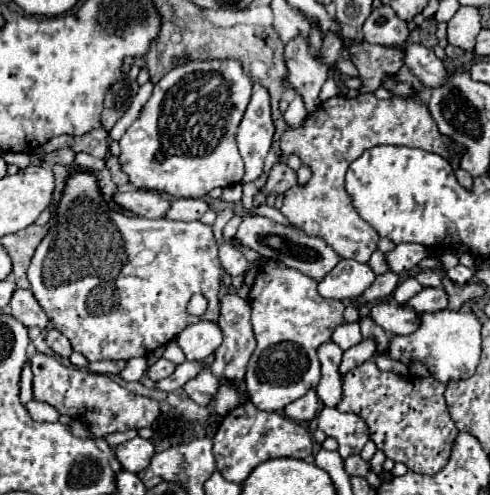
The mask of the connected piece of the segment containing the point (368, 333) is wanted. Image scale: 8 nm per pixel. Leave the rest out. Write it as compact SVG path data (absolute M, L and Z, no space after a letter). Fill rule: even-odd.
M365 316L361 320L361 334L363 334L363 338L373 338L377 342L375 354L385 354L387 352L387 348L389 348L389 334L379 324L375 324L369 316Z

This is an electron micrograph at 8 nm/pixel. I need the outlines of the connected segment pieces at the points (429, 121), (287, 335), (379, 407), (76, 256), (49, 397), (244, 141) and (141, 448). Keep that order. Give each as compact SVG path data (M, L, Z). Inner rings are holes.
M359 94L357 98L335 96L321 102L301 126L287 126L281 134L281 160L297 154L313 174L309 184L285 192L281 212L295 228L323 238L339 256L353 258L357 262L369 262L371 254L377 250L379 234L373 226L359 218L355 206L351 206L351 196L345 190L345 172L347 166L367 148L381 144L421 148L447 160L451 158L443 136L439 134L439 128L427 110L427 104L421 100L403 100L399 96L379 100L375 94Z
M267 260L255 278L251 290L251 324L257 348L245 374L245 392L249 402L265 412L281 412L289 402L315 388L321 378L317 348L331 340L331 330L343 324L345 304L325 300L317 294L317 282L283 266L279 260Z
M367 360L343 376L343 396L337 404L337 410L353 412L353 414L361 416L369 426L371 440L393 462L403 462L413 472L419 472L419 474L437 474L447 464L449 454L451 454L451 444L459 434L449 416L443 392L445 392L445 384L437 382L433 376L403 378L403 376L397 376L395 372L381 372L373 360Z
M83 170L67 180L55 224L35 250L27 278L33 296L45 310L53 328L65 334L73 350L81 352L89 362L147 356L155 348L171 342L185 326L199 320L217 322L219 318L221 264L211 226L201 220L175 222L169 218L141 218L111 210L99 194L97 178ZM147 252L151 252L153 258L145 258ZM197 292L209 298L209 308L203 316L191 316L187 312L187 302Z
M37 352L31 358L31 366L35 376L33 396L37 400L55 406L59 414L69 414L73 418L83 420L95 438L103 438L105 434L111 432L127 432L127 430L139 430L143 426L151 426L161 412L159 402L139 394L131 394L129 390L113 382L109 376L79 370L75 366L65 366L47 354Z
M259 88L253 92L251 102L237 130L239 152L245 160L243 182L253 182L261 174L263 160L273 142L273 134L275 134L275 126L271 120L269 94L265 88Z
M135 436L133 440L127 440L119 446L115 446L115 458L119 460L121 468L127 472L141 472L149 466L149 460L153 456L153 444L141 436Z

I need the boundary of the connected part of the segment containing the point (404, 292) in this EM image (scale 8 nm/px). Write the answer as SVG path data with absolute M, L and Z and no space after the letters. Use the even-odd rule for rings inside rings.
M405 278L405 280L395 288L393 300L395 300L397 304L401 304L401 306L407 306L407 302L409 302L417 292L421 292L421 290L423 290L423 286L419 286L419 282L417 282L415 278Z

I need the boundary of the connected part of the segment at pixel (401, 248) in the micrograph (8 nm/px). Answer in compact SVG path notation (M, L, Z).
M411 242L411 244L399 244L393 252L387 254L387 264L393 272L403 274L413 270L423 258L427 258L431 254L431 250L423 244Z

